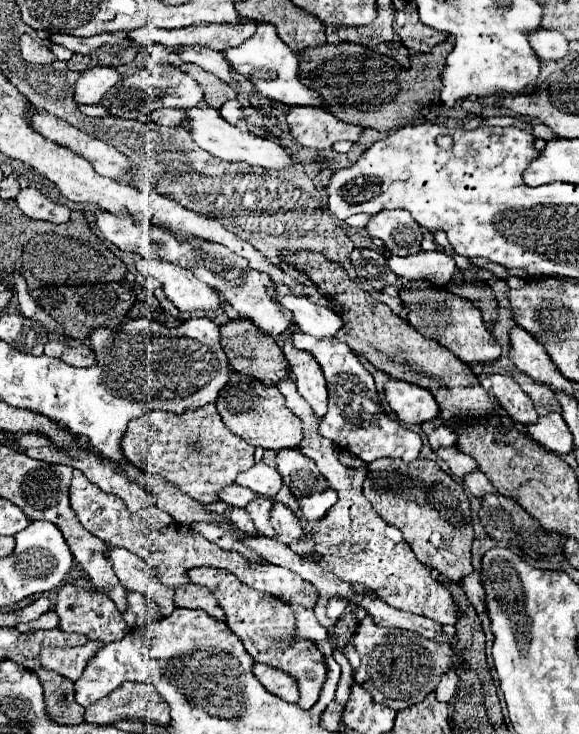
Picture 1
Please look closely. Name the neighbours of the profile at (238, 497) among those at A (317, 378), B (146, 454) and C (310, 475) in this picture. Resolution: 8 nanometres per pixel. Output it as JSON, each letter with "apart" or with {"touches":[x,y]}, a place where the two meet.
{"A":"apart","B":{"touches":[222,488]},"C":"apart"}

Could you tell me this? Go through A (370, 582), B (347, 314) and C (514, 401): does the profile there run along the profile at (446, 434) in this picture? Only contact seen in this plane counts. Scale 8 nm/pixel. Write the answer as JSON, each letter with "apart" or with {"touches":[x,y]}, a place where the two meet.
{"A":"apart","B":{"touches":[444,423]},"C":"apart"}

